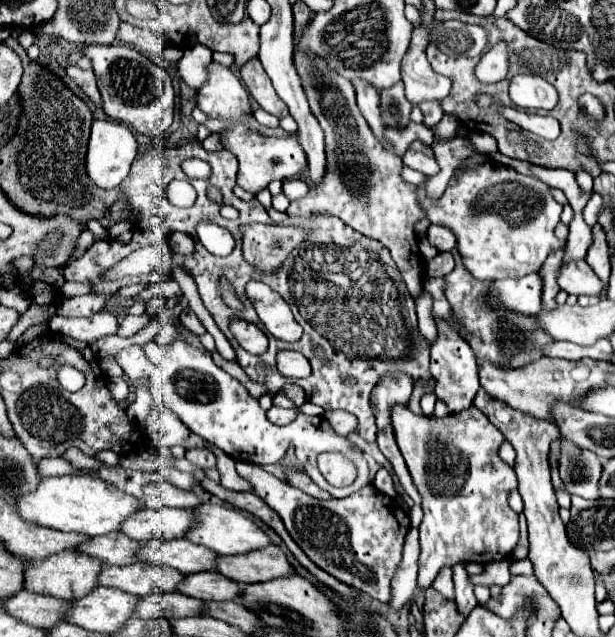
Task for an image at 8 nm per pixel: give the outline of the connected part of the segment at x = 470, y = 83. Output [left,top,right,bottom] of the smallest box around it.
[427,45,521,145]

